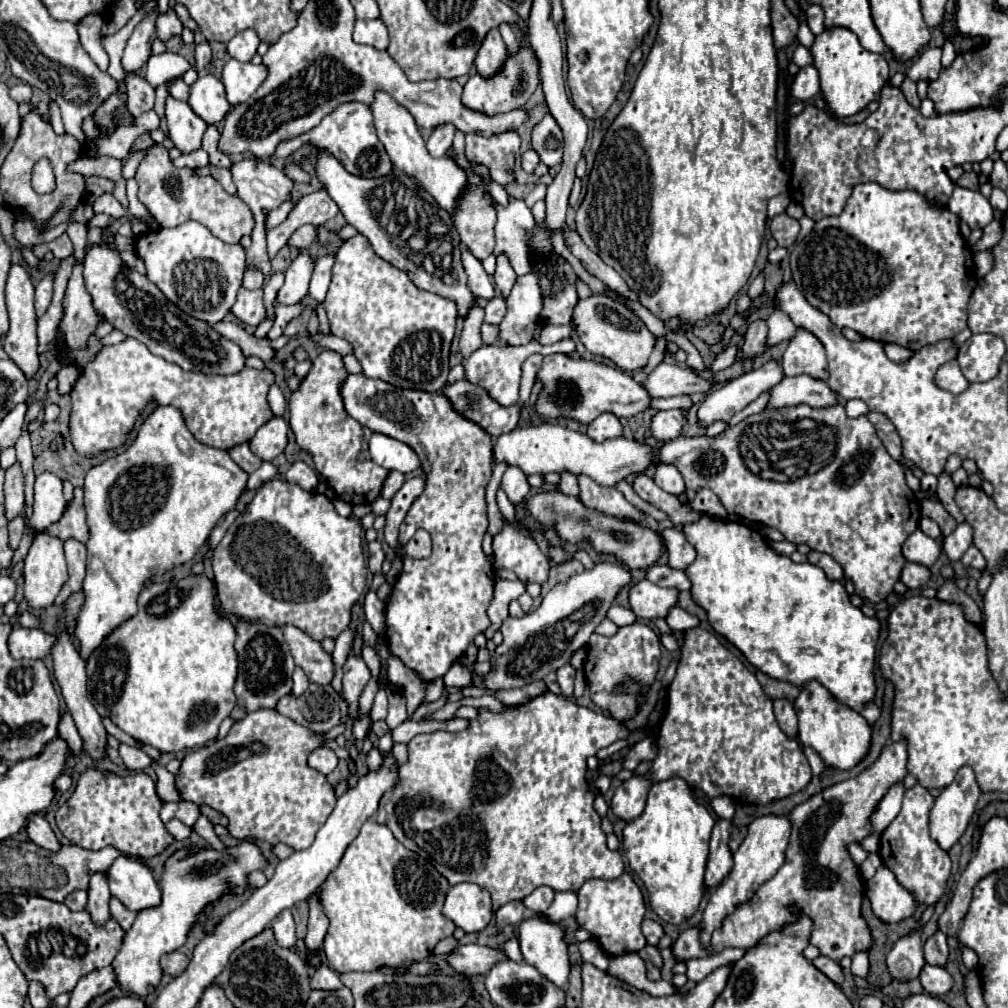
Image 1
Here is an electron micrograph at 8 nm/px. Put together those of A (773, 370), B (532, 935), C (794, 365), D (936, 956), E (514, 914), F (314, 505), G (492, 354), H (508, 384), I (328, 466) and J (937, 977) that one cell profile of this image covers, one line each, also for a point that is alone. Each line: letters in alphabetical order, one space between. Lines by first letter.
A
B
C
D
E
F
G H
I
J

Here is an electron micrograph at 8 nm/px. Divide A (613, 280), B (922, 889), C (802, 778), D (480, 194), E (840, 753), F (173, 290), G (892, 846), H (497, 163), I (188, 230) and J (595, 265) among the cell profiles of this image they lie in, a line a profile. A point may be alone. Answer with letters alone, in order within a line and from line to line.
A J
B G
C
D
E
F I
H

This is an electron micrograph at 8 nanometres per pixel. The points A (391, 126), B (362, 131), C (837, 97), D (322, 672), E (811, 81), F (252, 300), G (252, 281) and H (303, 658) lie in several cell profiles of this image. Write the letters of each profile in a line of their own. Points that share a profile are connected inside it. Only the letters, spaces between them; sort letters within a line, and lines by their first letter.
A
B
C
D H
E
F
G

